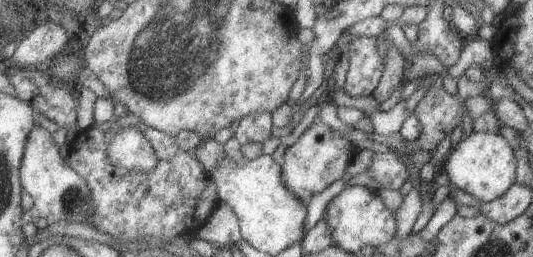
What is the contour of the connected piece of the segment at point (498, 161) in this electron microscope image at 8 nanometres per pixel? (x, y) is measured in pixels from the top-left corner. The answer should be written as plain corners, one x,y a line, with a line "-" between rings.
470,133
448,153
442,170
452,185
471,194
480,204
502,196
515,182
513,150
498,133

